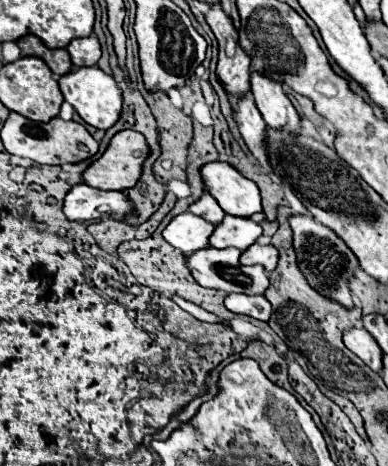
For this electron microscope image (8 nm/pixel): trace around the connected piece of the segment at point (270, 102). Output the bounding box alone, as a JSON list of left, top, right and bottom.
[250,74,300,134]

